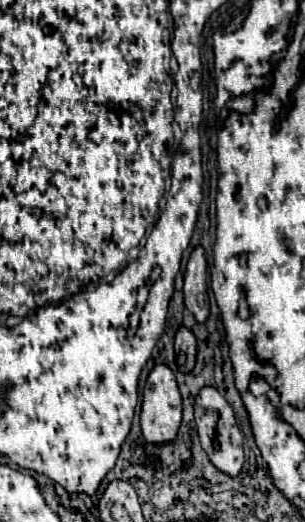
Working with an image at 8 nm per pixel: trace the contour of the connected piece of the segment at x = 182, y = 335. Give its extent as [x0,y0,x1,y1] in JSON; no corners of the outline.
[175,326,197,372]

